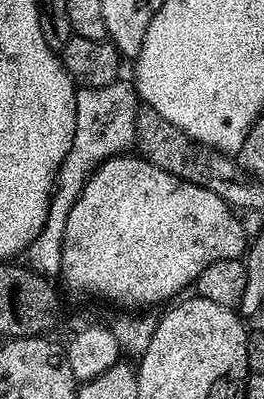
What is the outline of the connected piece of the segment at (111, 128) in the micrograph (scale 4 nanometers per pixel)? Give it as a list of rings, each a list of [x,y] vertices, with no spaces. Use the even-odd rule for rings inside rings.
[[[117,81],[106,87],[80,87],[76,93],[76,128],[74,141],[70,145],[70,153],[62,161],[60,171],[56,174],[56,182],[52,192],[52,203],[48,207],[48,227],[63,227],[66,229],[66,217],[70,217],[70,209],[74,201],[82,193],[86,181],[92,172],[108,159],[125,154],[136,142],[136,121],[138,113],[138,92],[131,82]]]

